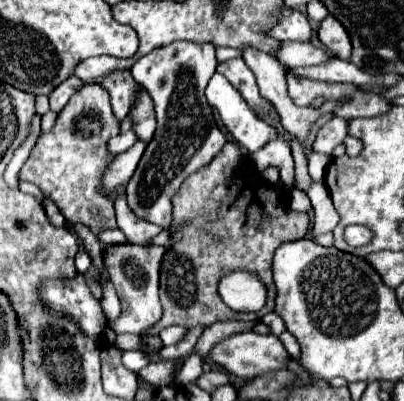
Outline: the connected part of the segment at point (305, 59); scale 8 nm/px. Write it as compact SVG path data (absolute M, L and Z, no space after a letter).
M287 40L279 42L275 58L285 66L315 66L327 60L329 56L321 48L315 48L311 42Z

